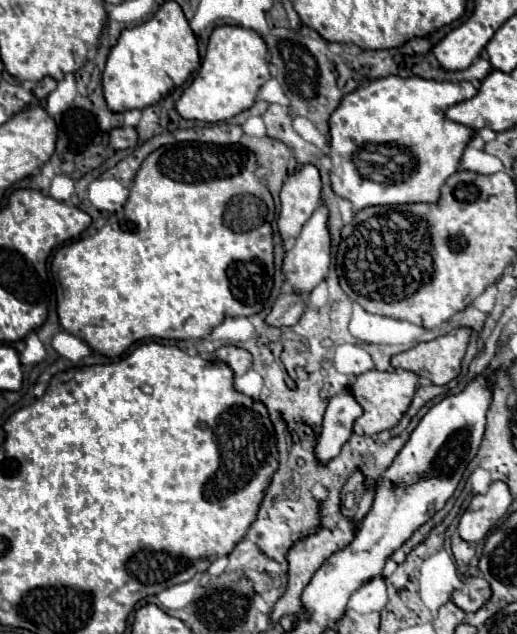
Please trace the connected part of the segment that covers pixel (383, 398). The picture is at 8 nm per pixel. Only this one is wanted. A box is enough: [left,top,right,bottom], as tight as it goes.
[350,368,418,436]

